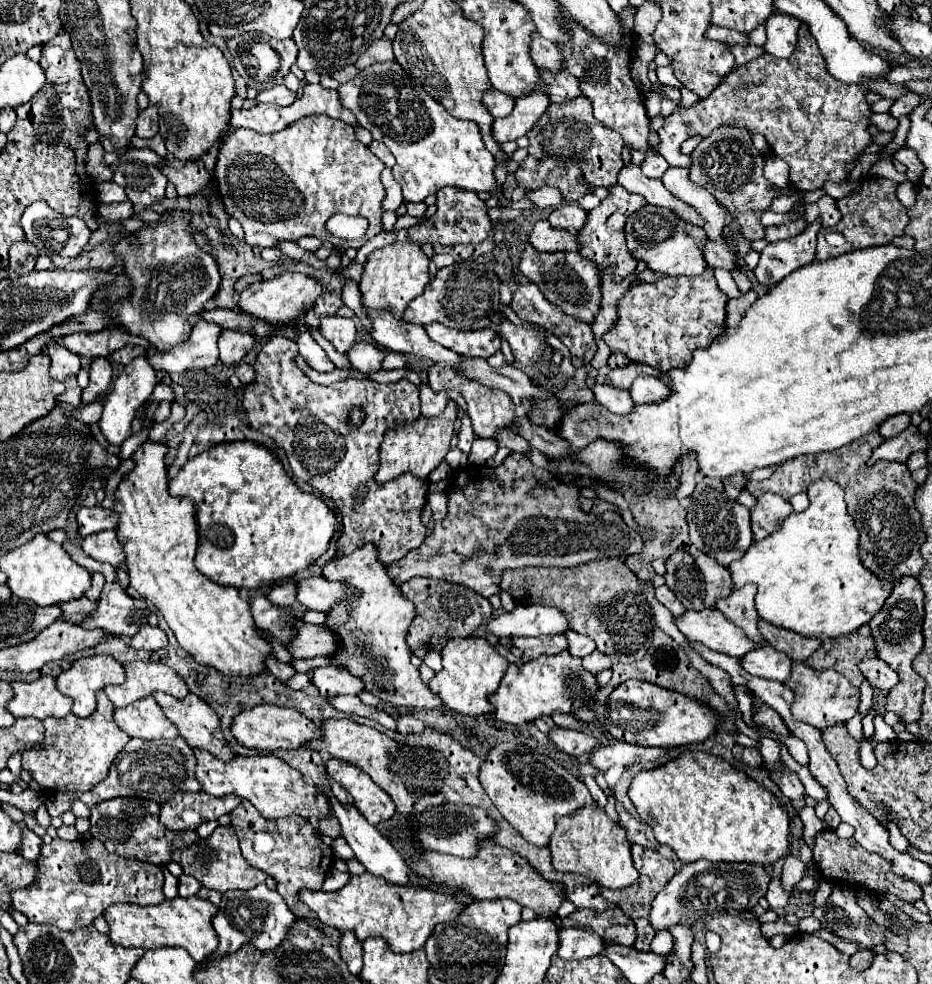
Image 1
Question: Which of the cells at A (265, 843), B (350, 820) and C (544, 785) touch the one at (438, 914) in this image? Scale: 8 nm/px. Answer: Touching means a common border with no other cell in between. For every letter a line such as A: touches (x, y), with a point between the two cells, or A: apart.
A: touches (305, 902)
B: touches (385, 881)
C: apart

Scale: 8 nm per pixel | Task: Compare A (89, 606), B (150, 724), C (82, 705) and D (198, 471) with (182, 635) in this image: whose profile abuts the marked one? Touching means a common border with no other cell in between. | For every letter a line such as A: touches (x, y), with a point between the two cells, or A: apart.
A: apart
B: apart
C: apart
D: touches (197, 541)

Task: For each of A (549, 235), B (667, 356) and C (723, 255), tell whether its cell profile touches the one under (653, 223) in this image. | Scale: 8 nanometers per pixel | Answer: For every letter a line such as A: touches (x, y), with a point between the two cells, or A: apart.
A: apart
B: touches (686, 275)
C: touches (703, 254)

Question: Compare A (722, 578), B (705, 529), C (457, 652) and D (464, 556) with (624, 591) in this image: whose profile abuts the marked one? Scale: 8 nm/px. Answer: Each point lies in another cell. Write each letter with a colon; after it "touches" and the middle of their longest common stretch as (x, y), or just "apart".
A: apart
B: apart
C: apart
D: touches (556, 566)

